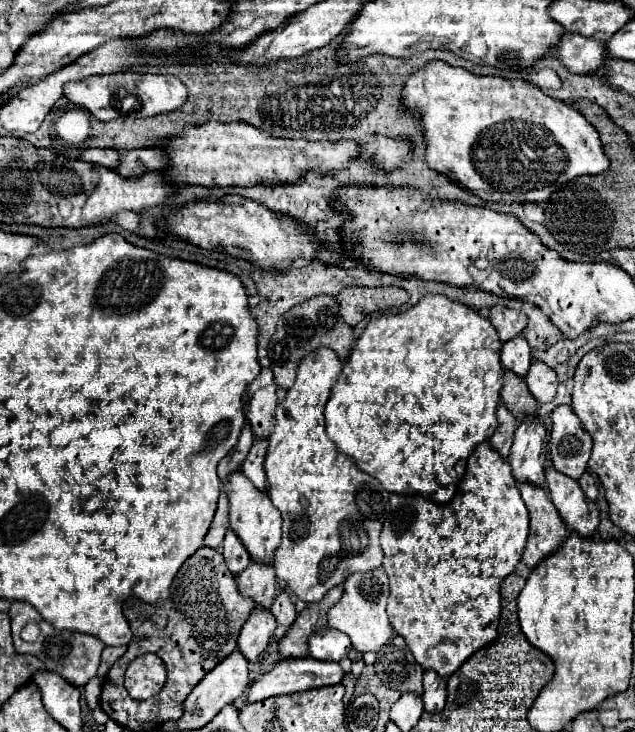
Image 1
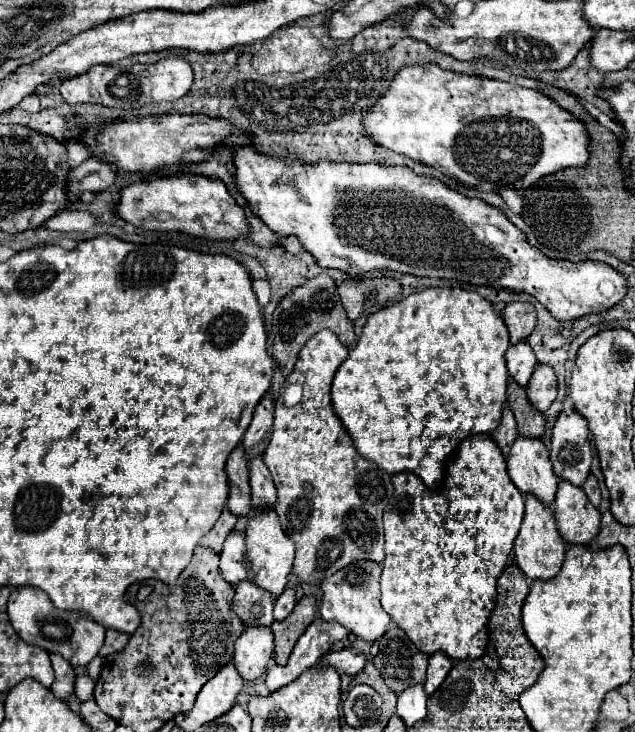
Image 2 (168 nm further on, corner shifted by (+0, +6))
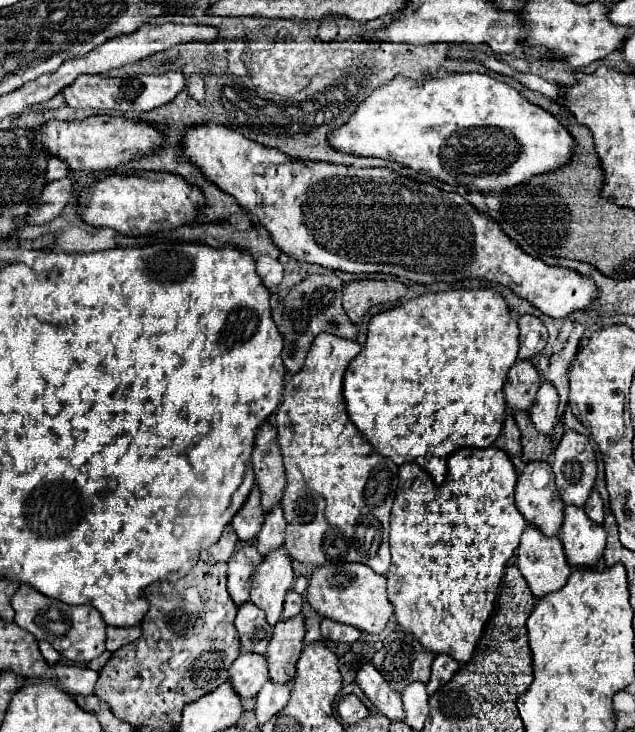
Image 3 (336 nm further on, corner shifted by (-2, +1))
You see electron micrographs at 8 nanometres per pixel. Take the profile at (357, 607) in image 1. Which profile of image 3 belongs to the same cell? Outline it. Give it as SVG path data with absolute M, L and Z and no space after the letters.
M336 564L316 568L310 576L306 600L324 618L350 624L362 634L380 634L392 618L392 606L386 598L386 578L372 572L372 568L366 564Z

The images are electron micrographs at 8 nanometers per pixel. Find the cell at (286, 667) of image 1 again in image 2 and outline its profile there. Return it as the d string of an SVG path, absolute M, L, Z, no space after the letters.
M342 649L342 651L336 651L336 653L326 653L320 663L324 665L332 665L338 673L348 673L348 675L358 675L368 659L362 651L356 651L356 649Z

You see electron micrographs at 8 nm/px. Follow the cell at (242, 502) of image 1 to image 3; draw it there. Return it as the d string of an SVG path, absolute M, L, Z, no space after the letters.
M284 546L270 550L266 556L262 556L262 562L252 582L250 600L266 612L270 624L276 624L280 620L284 596L292 588L292 580L292 560Z

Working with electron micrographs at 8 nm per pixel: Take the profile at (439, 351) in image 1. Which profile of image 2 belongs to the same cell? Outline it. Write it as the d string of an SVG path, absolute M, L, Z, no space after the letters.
M424 289L424 291L412 293L410 297L402 299L400 303L384 307L384 309L380 309L380 311L376 311L368 317L354 351L350 351L348 359L336 371L336 377L334 377L334 383L332 383L334 411L342 419L342 425L346 427L346 431L352 435L354 445L356 445L360 455L378 463L390 475L402 473L402 471L412 471L418 477L422 477L422 481L426 483L426 487L430 490L440 491L444 485L445 461L448 459L448 455L456 449L456 443L460 443L462 439L466 439L470 435L490 433L500 425L502 409L504 409L504 403L506 403L506 387L508 387L508 371L506 371L506 361L504 361L504 353L506 353L508 347L510 347L510 335L508 335L508 327L506 327L502 315L498 311L494 311L492 303L486 301L484 297L480 297L476 291Z

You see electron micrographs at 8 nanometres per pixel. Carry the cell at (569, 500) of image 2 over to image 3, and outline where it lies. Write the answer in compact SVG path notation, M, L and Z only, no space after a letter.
M582 506L564 508L564 524L560 530L564 552L574 566L596 566L606 546L606 530L594 524Z

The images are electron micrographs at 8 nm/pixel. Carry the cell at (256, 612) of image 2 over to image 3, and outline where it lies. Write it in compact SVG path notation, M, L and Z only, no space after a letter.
M244 602L238 606L236 630L244 652L266 652L272 638L272 626L268 624L266 614L258 610L254 602Z

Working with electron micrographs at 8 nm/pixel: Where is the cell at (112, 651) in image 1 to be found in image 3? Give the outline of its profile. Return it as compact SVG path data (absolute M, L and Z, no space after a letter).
M132 626L132 628L106 628L106 650L108 652L116 652L118 648L132 644L134 640L138 640L140 636L140 628Z

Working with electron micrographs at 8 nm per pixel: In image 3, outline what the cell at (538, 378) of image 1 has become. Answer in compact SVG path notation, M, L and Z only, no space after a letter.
M544 380L536 394L536 402L530 408L530 418L538 428L538 432L542 434L552 432L552 428L556 426L556 408L558 408L558 392L554 384Z

